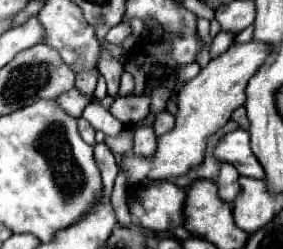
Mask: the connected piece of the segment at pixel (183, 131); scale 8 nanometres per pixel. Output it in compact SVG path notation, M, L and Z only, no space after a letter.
M249 40L247 44L231 44L229 50L213 58L205 68L201 68L201 72L193 80L189 80L177 94L179 112L175 128L157 140L157 152L151 158L123 158L121 168L129 176L129 186L137 186L143 178L165 180L183 176L189 168L201 164L205 154L205 140L231 118L235 108L245 104L243 92L249 78L259 70L259 64L263 64L263 56L267 56L267 48Z

